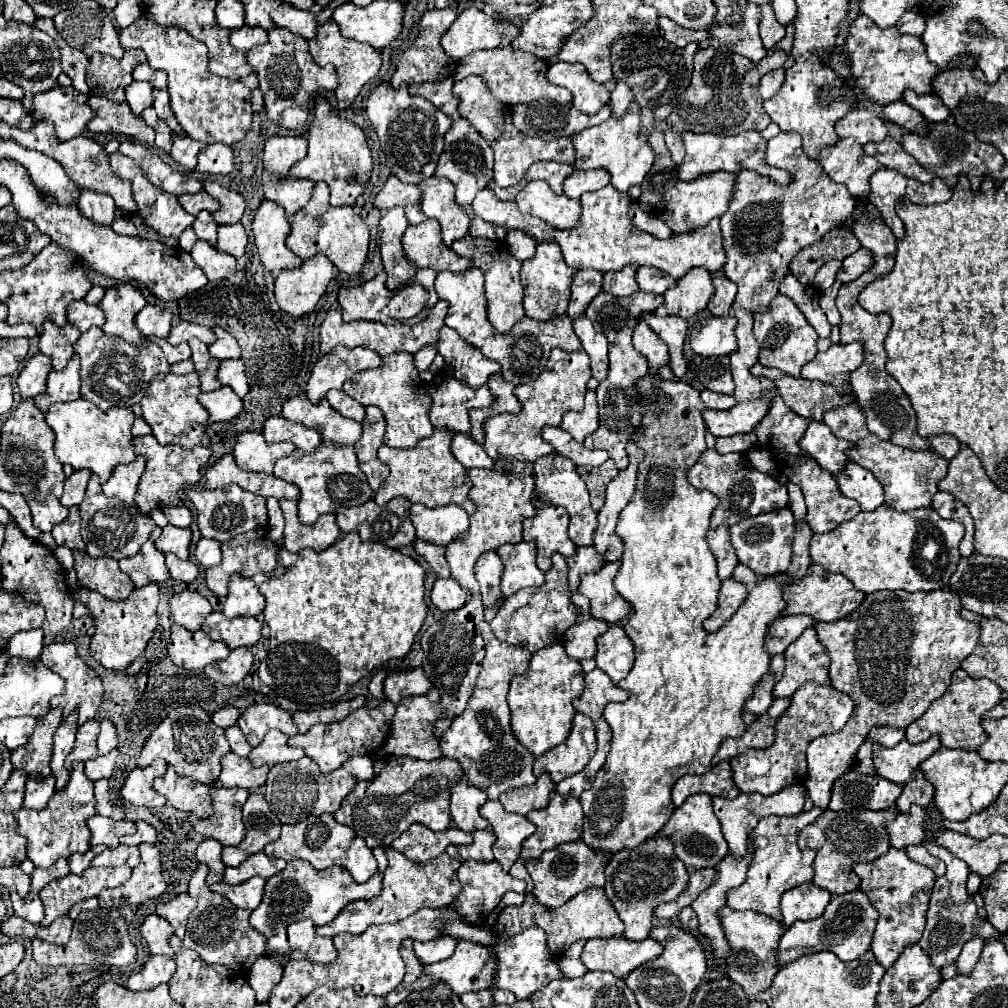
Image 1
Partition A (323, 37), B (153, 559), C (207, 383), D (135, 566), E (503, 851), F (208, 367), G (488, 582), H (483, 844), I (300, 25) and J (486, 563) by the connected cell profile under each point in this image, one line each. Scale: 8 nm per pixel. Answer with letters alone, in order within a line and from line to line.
A
B D
C F
E
G J
H
I

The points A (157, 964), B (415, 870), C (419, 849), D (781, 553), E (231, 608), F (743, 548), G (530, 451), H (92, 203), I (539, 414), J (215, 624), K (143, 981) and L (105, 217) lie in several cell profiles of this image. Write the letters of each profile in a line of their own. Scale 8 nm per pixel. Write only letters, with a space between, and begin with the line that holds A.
A K
B
C
D F
E
G I
H L
J

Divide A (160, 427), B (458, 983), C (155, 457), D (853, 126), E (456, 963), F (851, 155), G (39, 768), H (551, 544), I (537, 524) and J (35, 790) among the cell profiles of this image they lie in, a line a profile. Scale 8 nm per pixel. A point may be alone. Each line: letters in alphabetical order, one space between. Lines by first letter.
A
B E
C
D
F
G
H I
J

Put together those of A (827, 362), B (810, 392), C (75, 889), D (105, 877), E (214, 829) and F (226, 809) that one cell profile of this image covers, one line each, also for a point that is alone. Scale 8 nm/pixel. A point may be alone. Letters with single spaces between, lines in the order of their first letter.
A
B
C D
E F

